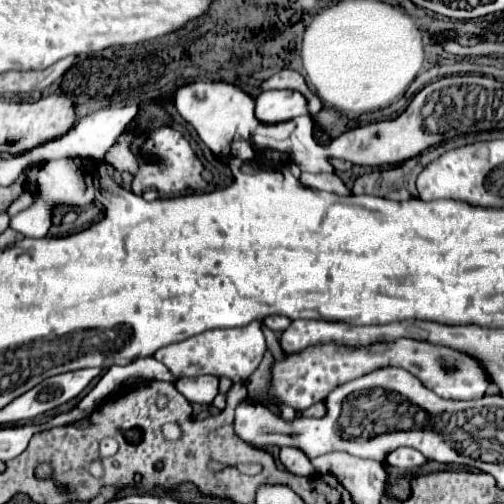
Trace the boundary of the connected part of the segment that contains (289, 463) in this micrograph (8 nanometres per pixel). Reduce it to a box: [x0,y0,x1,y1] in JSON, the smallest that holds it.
[280,447,314,475]

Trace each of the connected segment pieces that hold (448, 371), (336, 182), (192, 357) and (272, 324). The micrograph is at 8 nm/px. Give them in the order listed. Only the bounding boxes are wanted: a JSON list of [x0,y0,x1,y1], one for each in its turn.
[[262,339,490,413],[300,173,350,195],[154,321,266,383],[264,315,292,331]]

